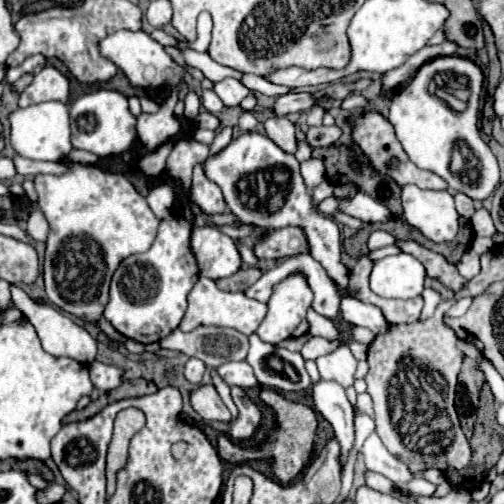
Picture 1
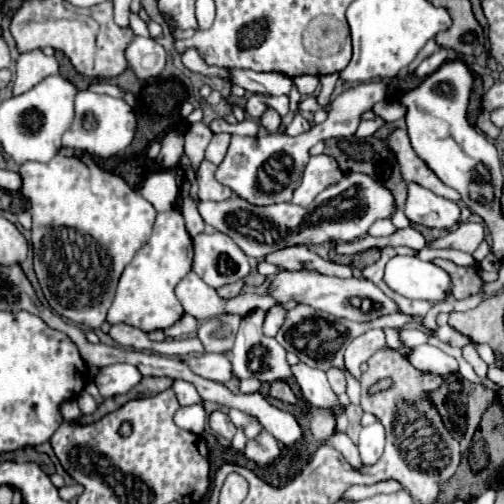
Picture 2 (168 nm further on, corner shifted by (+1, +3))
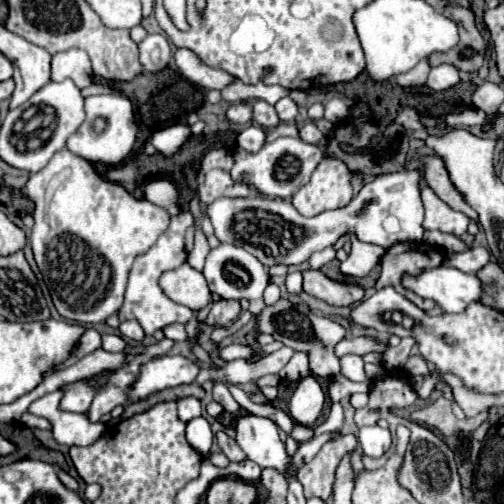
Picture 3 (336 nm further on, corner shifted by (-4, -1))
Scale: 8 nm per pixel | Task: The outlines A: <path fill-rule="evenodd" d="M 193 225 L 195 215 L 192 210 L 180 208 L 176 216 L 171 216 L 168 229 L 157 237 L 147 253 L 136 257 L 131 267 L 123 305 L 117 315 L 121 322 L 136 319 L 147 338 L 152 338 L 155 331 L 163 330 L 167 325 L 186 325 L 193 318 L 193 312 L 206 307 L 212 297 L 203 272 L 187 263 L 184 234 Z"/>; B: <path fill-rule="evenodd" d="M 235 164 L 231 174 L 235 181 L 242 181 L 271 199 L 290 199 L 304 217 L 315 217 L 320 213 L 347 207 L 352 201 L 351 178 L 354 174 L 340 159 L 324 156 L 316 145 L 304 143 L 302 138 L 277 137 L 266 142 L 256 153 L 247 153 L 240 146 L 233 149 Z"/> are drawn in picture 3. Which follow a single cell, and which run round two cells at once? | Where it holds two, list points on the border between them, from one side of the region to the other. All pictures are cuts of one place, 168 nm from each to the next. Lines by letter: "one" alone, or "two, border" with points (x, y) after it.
A: two, border (186, 262), (165, 270), (156, 283), (171, 300), (184, 304), (193, 311)
B: two, border (322, 159), (311, 173), (307, 183), (289, 198)

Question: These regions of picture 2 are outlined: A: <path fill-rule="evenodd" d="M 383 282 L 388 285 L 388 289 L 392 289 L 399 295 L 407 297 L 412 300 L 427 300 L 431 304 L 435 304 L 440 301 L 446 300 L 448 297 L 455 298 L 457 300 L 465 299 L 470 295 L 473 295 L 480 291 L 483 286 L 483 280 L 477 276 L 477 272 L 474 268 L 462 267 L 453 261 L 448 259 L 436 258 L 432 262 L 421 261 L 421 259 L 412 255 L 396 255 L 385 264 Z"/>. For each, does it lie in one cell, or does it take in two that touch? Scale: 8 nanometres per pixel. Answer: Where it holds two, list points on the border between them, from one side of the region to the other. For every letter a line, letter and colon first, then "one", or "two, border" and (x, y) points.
A: two, border (431, 262), (439, 266), (447, 274), (450, 296)

